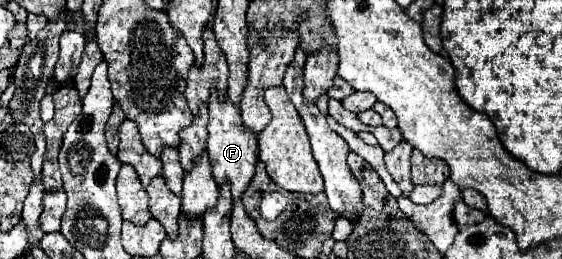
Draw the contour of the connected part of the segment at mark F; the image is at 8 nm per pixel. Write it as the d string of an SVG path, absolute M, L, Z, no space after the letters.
M212 92L212 98L208 102L210 122L208 122L208 158L212 162L212 176L218 186L228 184L232 192L232 200L240 200L244 190L248 188L254 168L258 162L258 140L252 136L250 130L242 128L240 112L230 100L218 100L216 92Z

